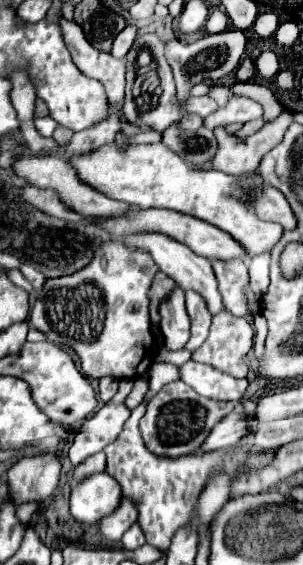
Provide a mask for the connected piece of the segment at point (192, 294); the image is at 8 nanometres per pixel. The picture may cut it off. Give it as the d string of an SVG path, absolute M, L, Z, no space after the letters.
M186 291L186 309L190 315L190 341L186 343L188 351L196 351L208 337L208 329L210 329L210 311L208 307L204 307L204 301L200 299L200 295L196 291Z

